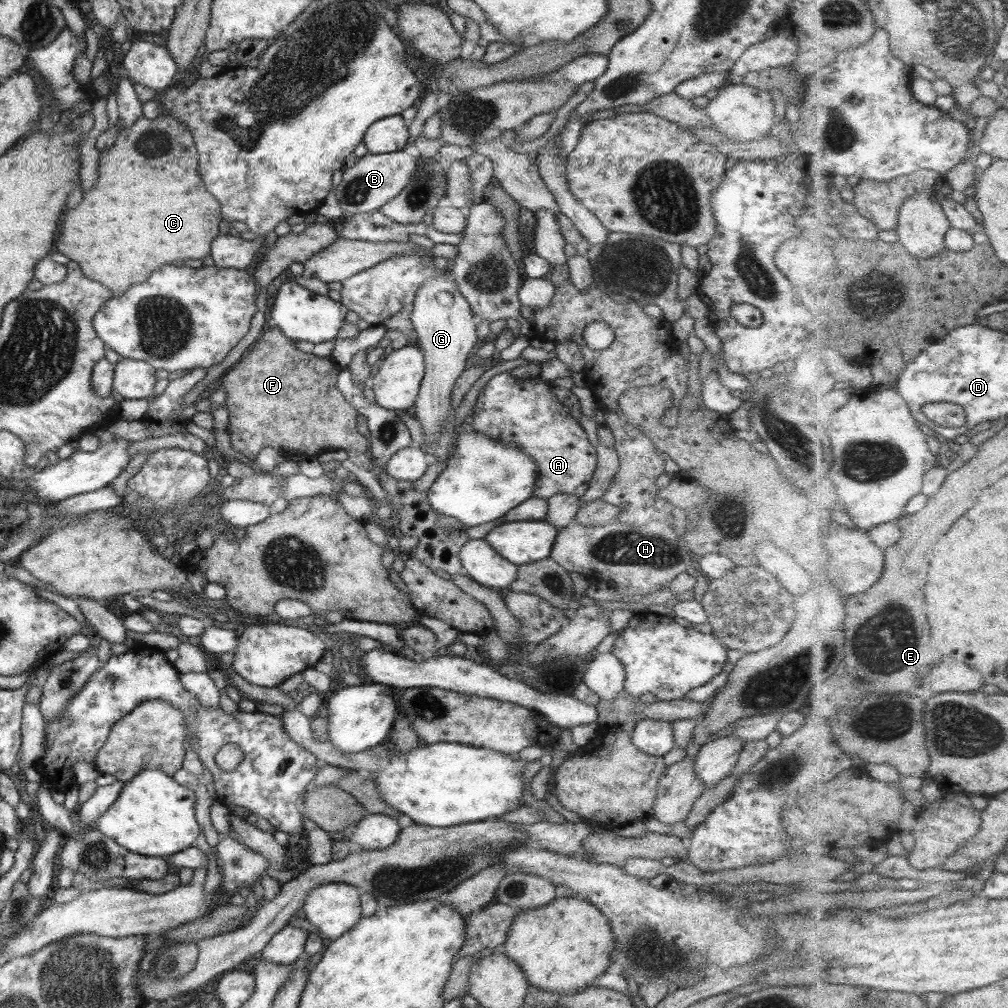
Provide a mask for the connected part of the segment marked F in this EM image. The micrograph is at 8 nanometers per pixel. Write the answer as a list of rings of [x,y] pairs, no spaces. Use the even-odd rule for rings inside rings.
[[[277,327],[267,328],[259,339],[250,344],[243,357],[232,365],[218,380],[225,391],[225,408],[228,412],[228,427],[231,448],[253,461],[258,452],[265,447],[284,454],[291,454],[299,461],[314,458],[326,451],[368,451],[368,442],[356,430],[357,412],[344,401],[336,388],[335,374],[341,371],[329,358],[319,358],[314,354],[305,354],[295,348],[294,341],[283,336]]]

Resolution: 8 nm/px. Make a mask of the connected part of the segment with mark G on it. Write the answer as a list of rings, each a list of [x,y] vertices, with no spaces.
[[[446,273],[422,282],[415,291],[410,308],[415,345],[424,356],[424,377],[410,414],[420,423],[422,444],[433,444],[441,436],[441,424],[451,410],[449,395],[455,379],[462,374],[467,353],[476,341],[476,326],[470,306]]]

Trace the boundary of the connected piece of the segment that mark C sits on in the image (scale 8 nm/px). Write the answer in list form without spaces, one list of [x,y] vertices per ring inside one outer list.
[[[159,115],[154,119],[141,116],[131,126],[121,128],[112,147],[105,149],[97,161],[97,180],[83,192],[81,202],[67,210],[55,238],[55,250],[77,262],[83,276],[103,284],[111,297],[118,297],[137,282],[143,282],[157,266],[181,256],[201,260],[209,255],[209,242],[219,233],[219,204],[209,196],[199,178],[197,153],[191,133],[174,116]]]

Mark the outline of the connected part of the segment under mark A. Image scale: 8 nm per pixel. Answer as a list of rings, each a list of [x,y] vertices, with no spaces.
[[[499,372],[484,384],[478,394],[465,424],[469,424],[475,434],[499,440],[507,448],[519,448],[519,452],[533,460],[537,472],[533,498],[547,500],[555,494],[583,496],[591,484],[596,452],[584,430],[569,417],[569,411],[554,399],[547,381],[538,376],[517,379],[509,372]]]

